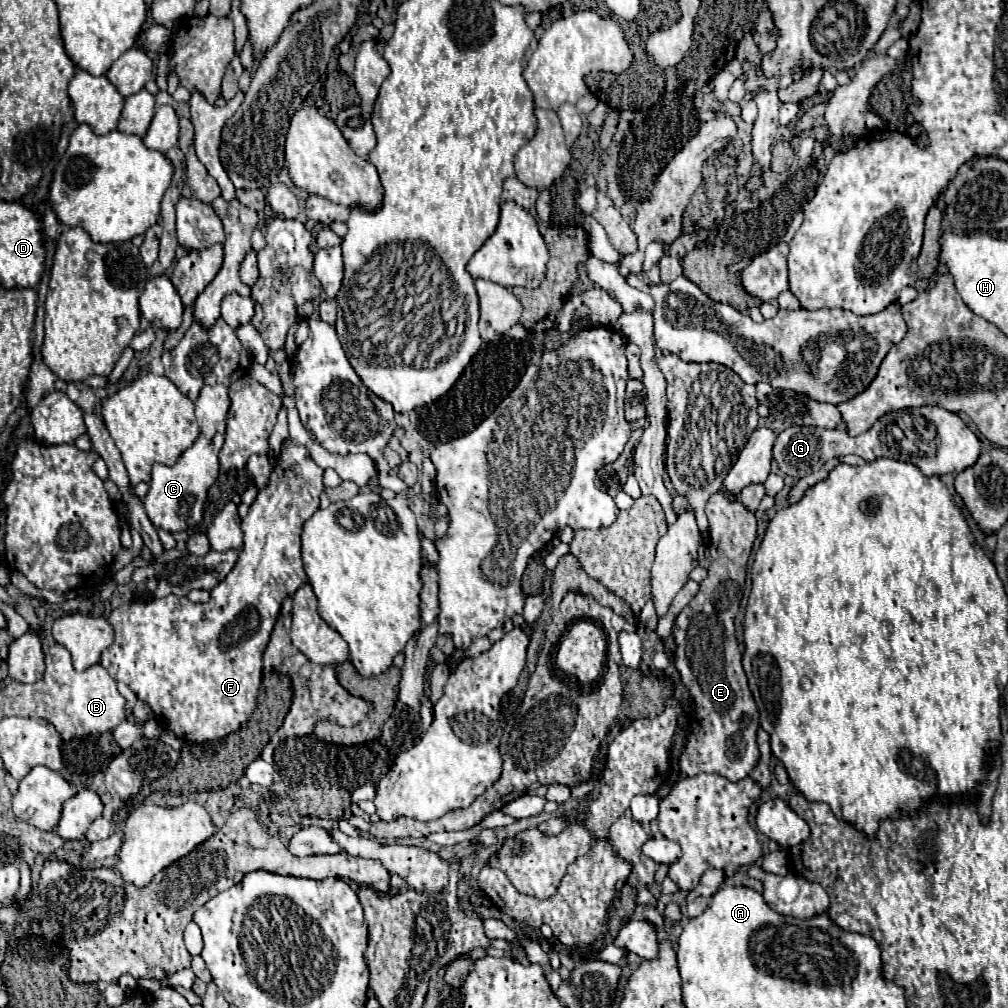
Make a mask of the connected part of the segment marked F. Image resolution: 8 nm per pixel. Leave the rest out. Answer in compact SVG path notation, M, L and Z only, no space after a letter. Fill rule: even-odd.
M288 441L286 447L282 447L278 467L274 467L268 485L260 489L242 521L244 547L236 565L226 579L210 591L206 603L192 603L186 597L168 595L146 603L126 603L112 611L110 625L114 627L114 643L102 653L100 665L112 679L124 681L136 697L152 709L154 719L164 731L180 739L184 737L184 741L206 743L224 739L250 719L262 683L262 653L268 645L282 601L308 583L300 557L300 533L304 521L318 509L318 499L324 491L322 473L324 469L310 459L306 447Z

